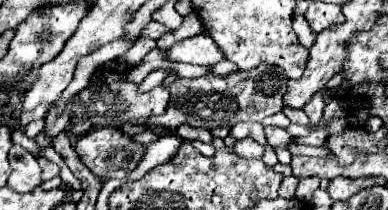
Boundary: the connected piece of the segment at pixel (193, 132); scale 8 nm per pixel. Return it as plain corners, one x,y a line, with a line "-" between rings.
180,125
174,131
176,137
184,139
184,141
202,141
202,143
212,143
212,135
208,129
202,127
190,127
190,125

